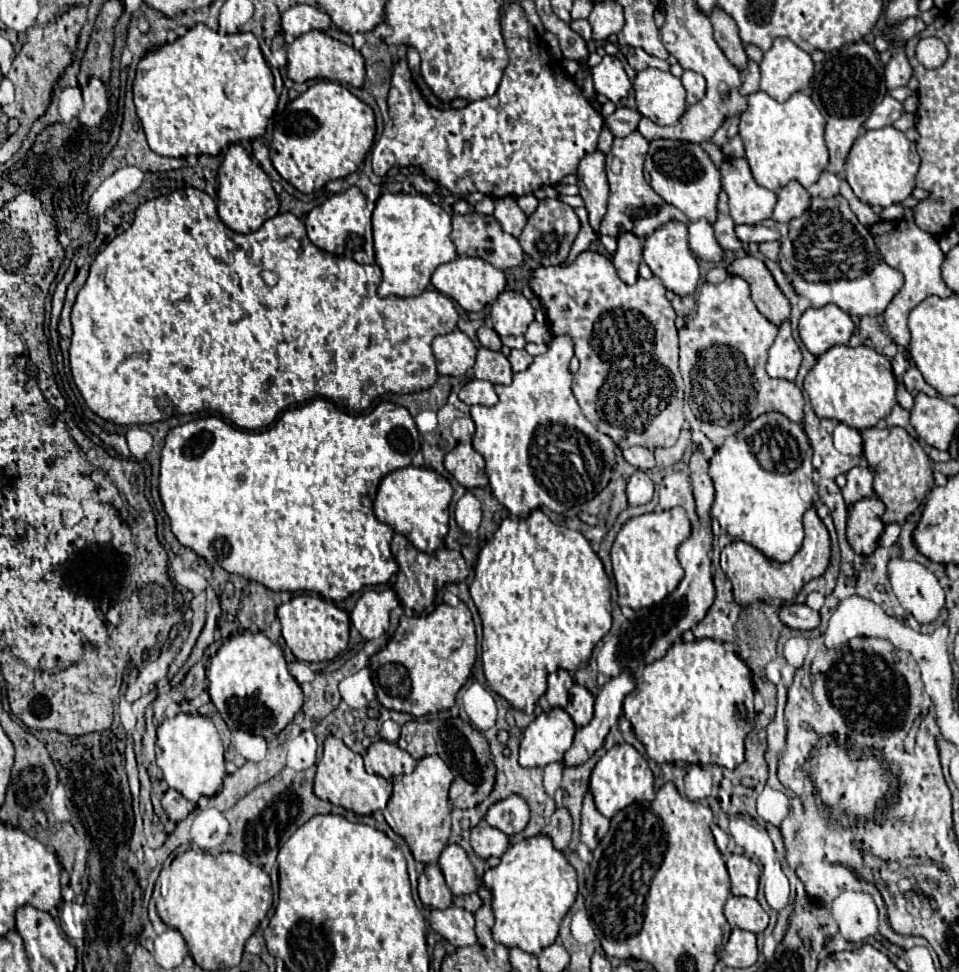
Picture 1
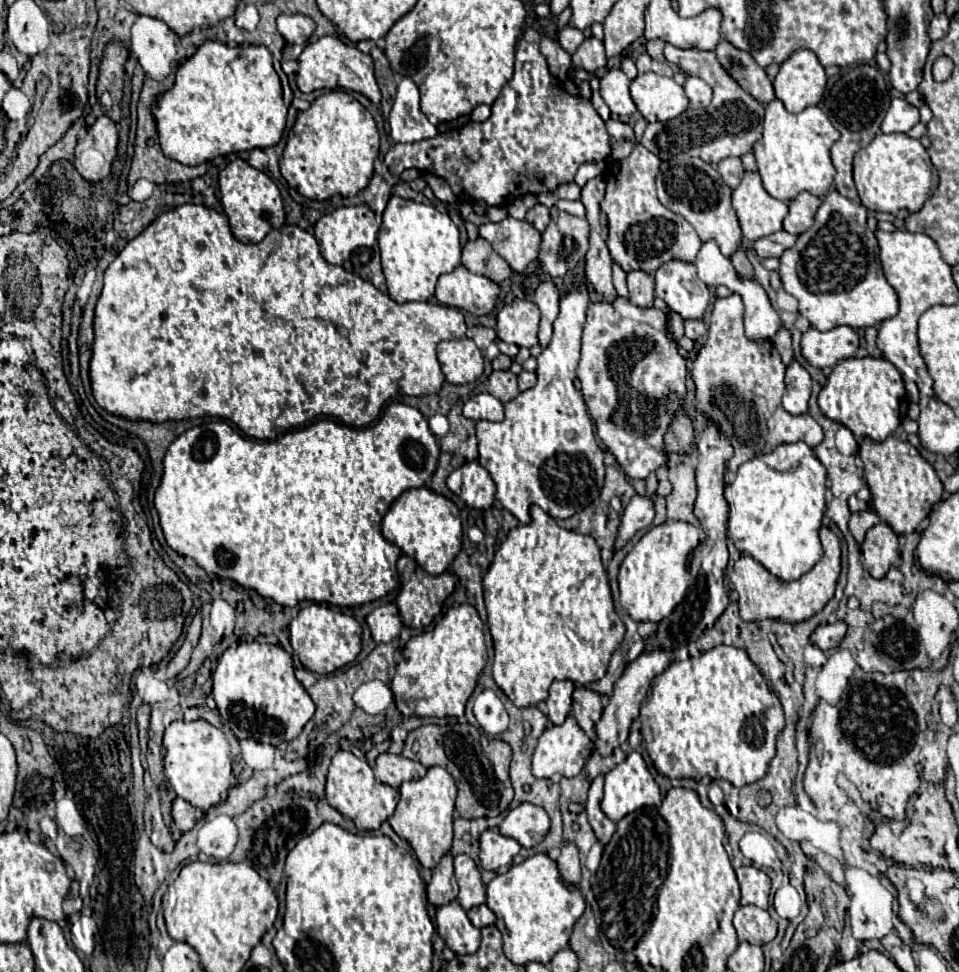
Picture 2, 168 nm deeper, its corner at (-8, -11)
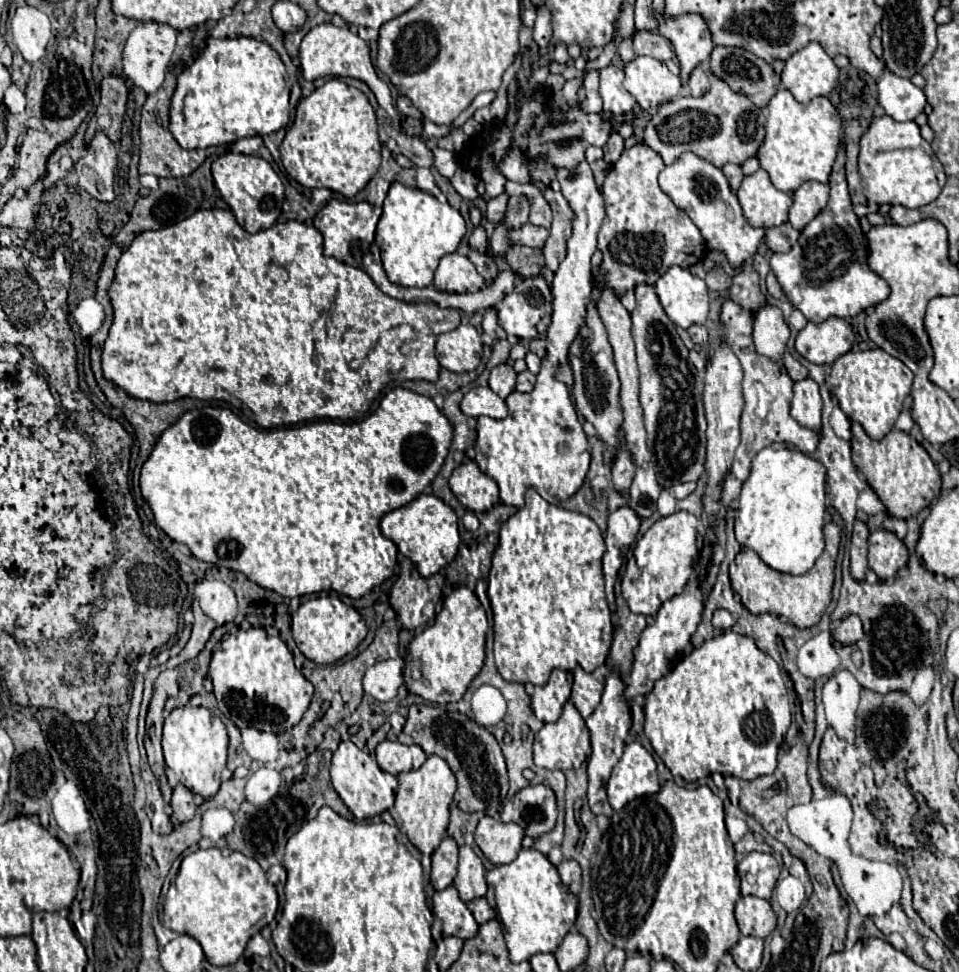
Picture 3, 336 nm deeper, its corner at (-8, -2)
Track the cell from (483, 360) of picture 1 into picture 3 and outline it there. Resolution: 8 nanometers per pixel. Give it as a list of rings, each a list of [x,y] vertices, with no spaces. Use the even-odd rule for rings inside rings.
[[[502,363],[498,367],[494,367],[490,371],[490,389],[500,395],[502,399],[506,399],[512,391],[514,391],[514,385],[516,385],[516,371],[508,365],[508,363]]]

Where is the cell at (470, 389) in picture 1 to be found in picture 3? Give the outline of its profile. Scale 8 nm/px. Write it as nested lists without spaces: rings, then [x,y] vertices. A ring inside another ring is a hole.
[[[472,387],[462,403],[460,403],[464,415],[478,419],[480,415],[486,417],[494,417],[494,419],[502,419],[508,415],[508,407],[504,403],[502,397],[498,397],[494,391],[490,391],[490,387]]]

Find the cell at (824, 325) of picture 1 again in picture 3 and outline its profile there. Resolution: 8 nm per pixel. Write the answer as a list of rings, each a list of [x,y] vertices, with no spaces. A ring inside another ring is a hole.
[[[830,317],[824,323],[808,323],[796,337],[796,351],[816,365],[832,365],[854,343],[852,325],[846,319]]]

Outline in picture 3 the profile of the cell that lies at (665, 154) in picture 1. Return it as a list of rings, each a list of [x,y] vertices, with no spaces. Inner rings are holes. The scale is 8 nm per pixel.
[[[690,151],[682,153],[672,165],[666,165],[662,169],[662,173],[658,175],[658,183],[662,191],[670,195],[672,203],[686,211],[686,215],[694,221],[694,225],[706,239],[708,247],[720,249],[732,267],[740,267],[746,259],[750,259],[756,253],[766,229],[756,229],[746,223],[736,195],[730,191],[730,185],[726,183],[726,175],[722,175],[722,171],[714,167],[710,161]]]

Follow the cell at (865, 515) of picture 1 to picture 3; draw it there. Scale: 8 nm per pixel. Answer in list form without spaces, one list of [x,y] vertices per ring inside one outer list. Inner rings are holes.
[[[876,529],[868,537],[868,567],[880,577],[890,579],[908,561],[908,549],[892,531]]]

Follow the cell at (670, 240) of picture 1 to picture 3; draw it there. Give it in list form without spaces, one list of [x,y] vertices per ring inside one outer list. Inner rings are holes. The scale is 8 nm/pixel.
[[[670,267],[656,281],[658,299],[670,321],[682,329],[704,323],[708,315],[708,287],[704,279],[692,275],[686,267]]]

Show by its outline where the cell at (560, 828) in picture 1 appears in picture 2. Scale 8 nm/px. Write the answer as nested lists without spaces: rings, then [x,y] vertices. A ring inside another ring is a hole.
[[[564,844],[560,858],[558,858],[558,870],[562,874],[562,878],[568,884],[578,886],[580,882],[580,860],[578,860],[578,848],[574,848],[574,844]]]

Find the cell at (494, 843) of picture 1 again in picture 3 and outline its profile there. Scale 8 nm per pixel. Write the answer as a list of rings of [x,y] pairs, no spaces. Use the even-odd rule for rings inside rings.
[[[484,815],[476,829],[476,845],[482,849],[484,857],[494,865],[510,863],[522,849],[524,831],[518,823],[502,823]]]

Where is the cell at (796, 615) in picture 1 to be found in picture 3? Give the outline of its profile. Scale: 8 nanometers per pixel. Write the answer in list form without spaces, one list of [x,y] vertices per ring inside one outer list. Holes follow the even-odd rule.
[[[848,615],[846,619],[840,621],[840,625],[832,631],[834,641],[838,643],[856,643],[858,639],[862,639],[862,621],[858,619],[858,615]]]

